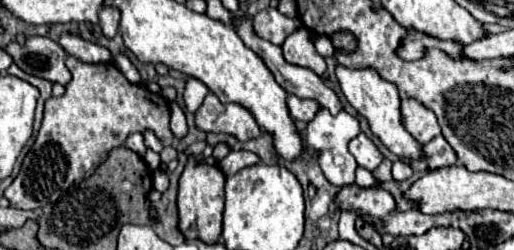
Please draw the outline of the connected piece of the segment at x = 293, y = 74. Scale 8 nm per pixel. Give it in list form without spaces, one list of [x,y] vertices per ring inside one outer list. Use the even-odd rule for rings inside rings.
[[[241,21],[239,25],[235,25],[235,31],[239,33],[239,37],[243,39],[243,43],[249,47],[249,49],[253,49],[263,61],[265,61],[265,65],[269,67],[269,71],[273,73],[273,77],[275,77],[275,81],[287,91],[287,93],[291,93],[291,95],[297,95],[297,97],[301,97],[301,99],[313,99],[313,101],[317,101],[321,107],[325,107],[325,109],[329,109],[329,113],[331,115],[337,115],[341,109],[343,109],[343,105],[341,105],[341,101],[339,101],[339,97],[337,97],[337,93],[331,89],[331,87],[327,87],[325,83],[323,83],[323,79],[317,75],[317,73],[313,73],[311,69],[305,69],[305,67],[299,67],[299,65],[287,65],[287,61],[283,59],[283,53],[281,53],[281,47],[277,47],[277,45],[271,45],[269,41],[265,41],[265,39],[261,39],[261,37],[257,37],[255,35],[255,31],[251,29],[251,21]]]

